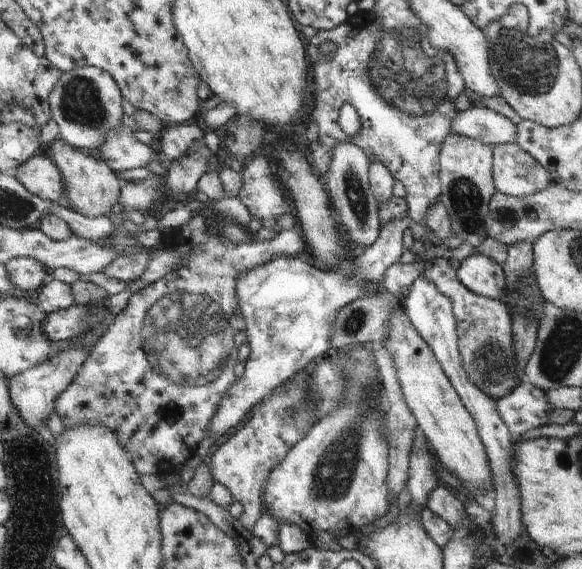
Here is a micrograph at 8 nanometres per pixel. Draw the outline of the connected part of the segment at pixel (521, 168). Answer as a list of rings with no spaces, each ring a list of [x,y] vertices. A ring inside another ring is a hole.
[[[513,143],[494,145],[491,150],[494,186],[502,195],[520,198],[554,184],[549,172]]]

